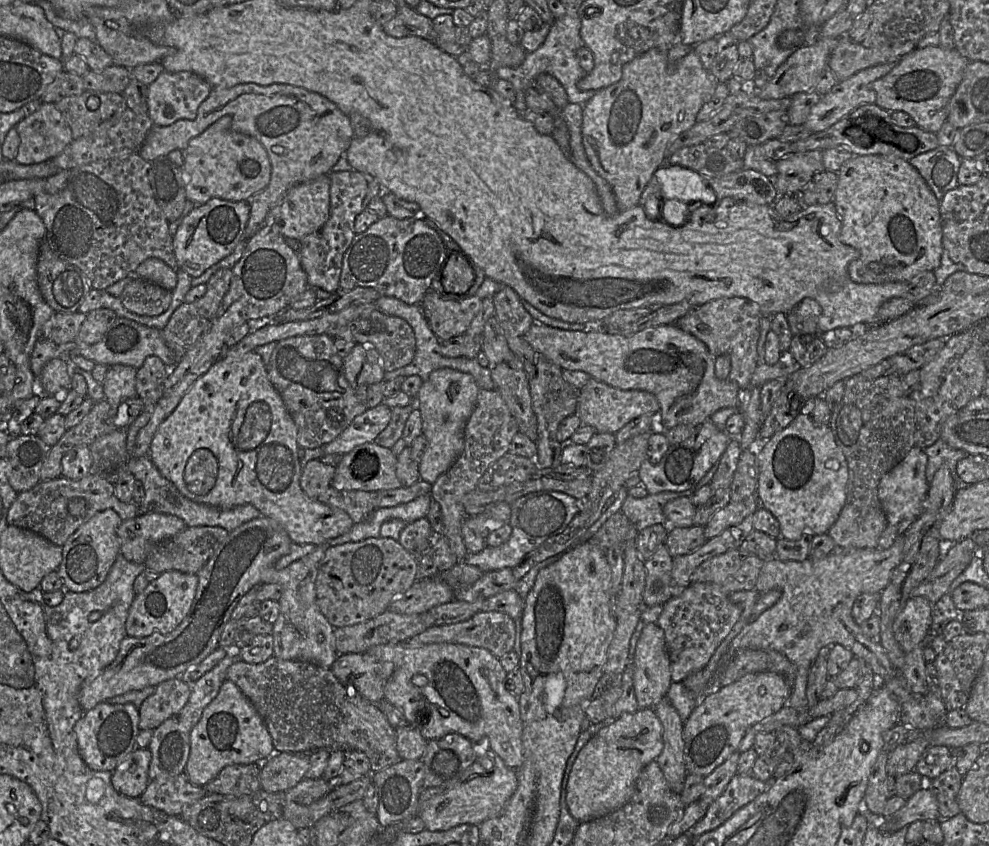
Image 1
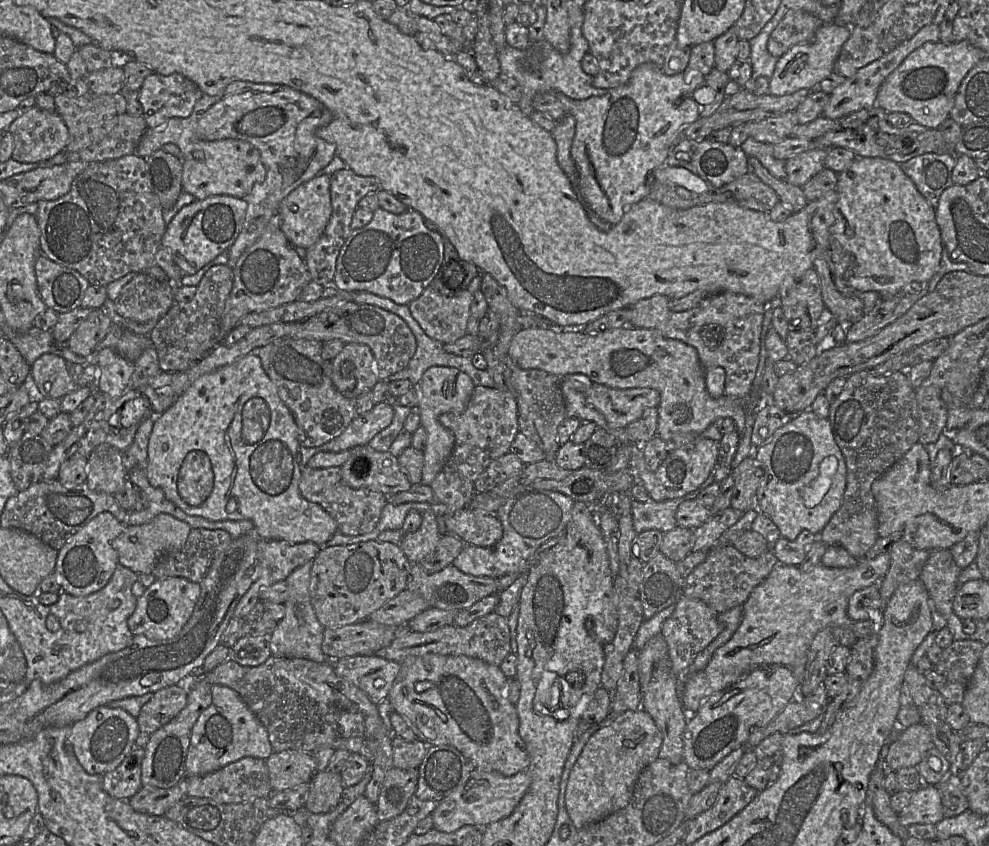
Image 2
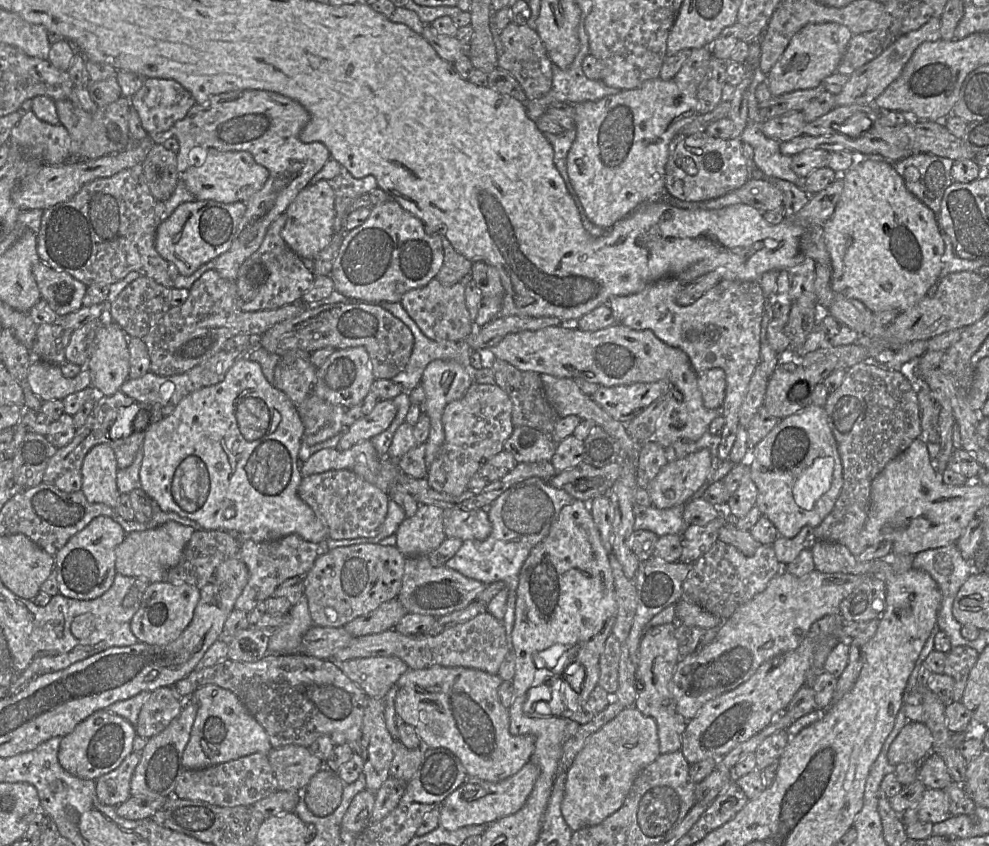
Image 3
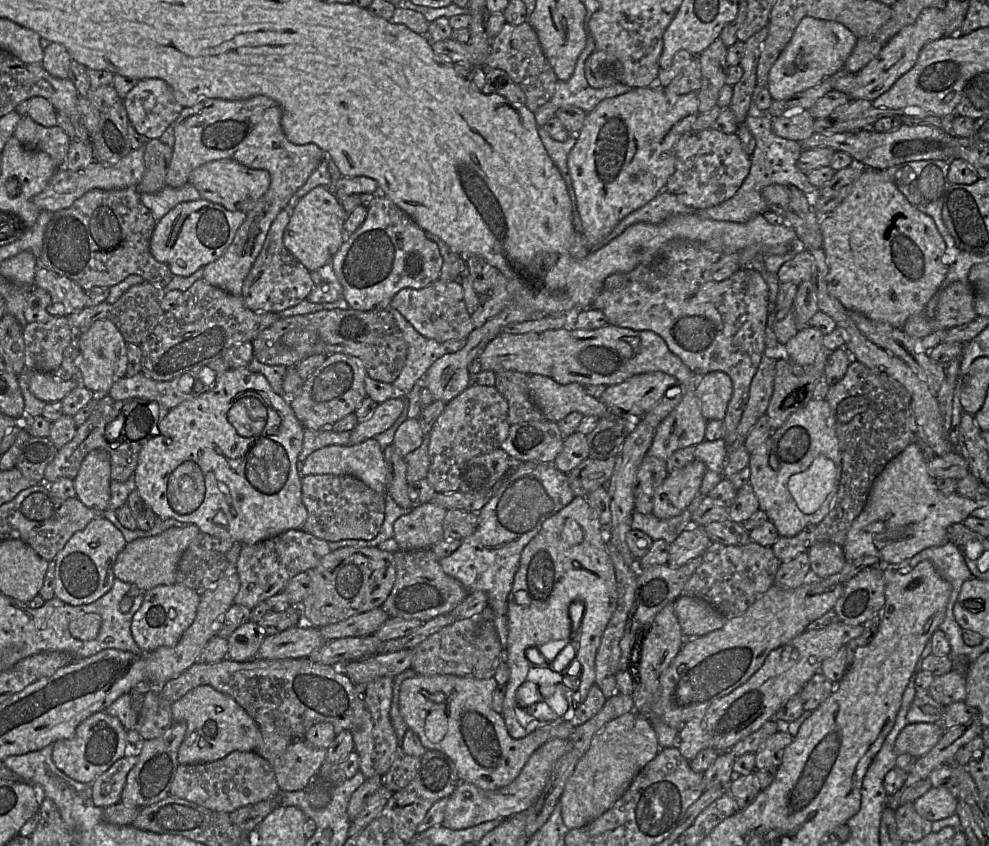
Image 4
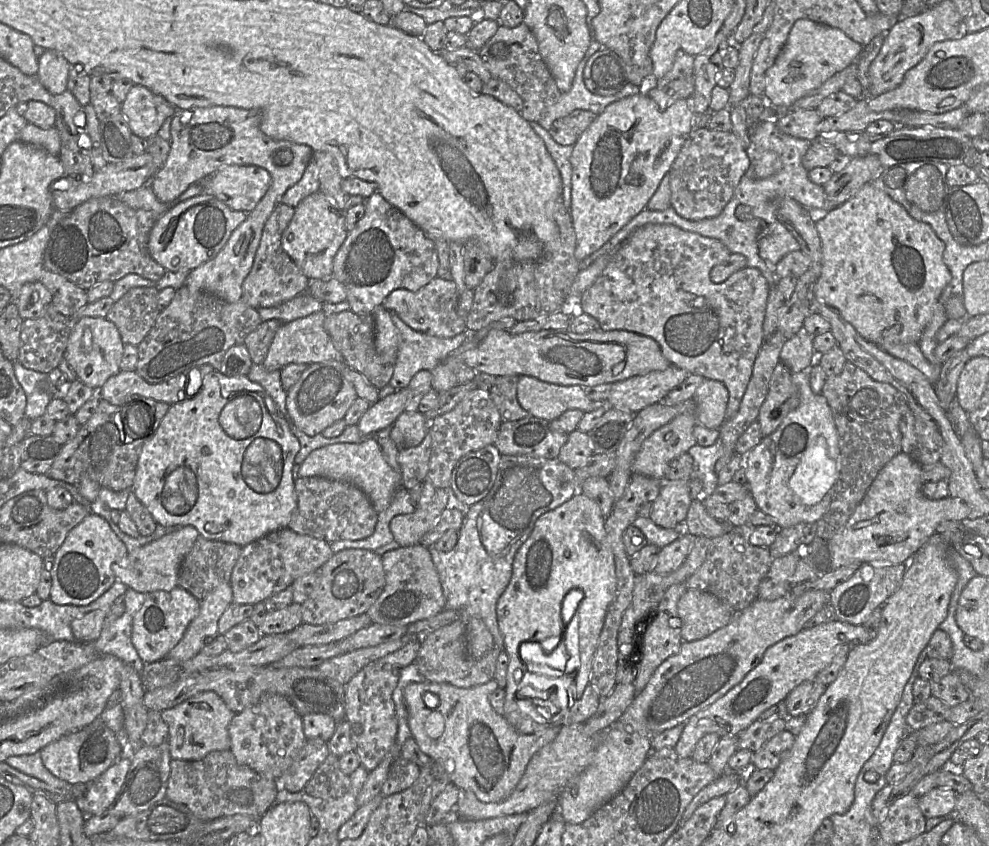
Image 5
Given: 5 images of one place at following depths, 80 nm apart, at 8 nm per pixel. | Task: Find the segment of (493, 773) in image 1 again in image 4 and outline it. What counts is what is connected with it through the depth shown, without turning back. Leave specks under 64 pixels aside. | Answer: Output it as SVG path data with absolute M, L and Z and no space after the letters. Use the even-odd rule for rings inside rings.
M554 738L539 747L528 759L518 777L496 790L484 790L472 783L460 782L448 797L442 825L460 830L495 819L506 819L529 809L543 792L557 760L566 753L568 741Z

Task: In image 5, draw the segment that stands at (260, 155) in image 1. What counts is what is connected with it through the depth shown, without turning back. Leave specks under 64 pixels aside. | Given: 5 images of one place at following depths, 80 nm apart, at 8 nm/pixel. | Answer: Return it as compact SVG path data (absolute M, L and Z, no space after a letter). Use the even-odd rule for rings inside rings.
M224 165L197 183L202 184L202 194L214 196L232 210L250 212L268 191L271 180L270 173L256 165Z

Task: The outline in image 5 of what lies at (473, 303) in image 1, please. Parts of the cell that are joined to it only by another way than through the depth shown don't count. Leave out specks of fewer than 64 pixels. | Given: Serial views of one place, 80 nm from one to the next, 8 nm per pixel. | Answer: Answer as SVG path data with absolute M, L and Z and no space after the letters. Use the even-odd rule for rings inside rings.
M435 277L418 291L393 290L383 302L386 310L393 310L412 329L425 334L452 338L465 332L466 321L458 311L459 291L454 280Z

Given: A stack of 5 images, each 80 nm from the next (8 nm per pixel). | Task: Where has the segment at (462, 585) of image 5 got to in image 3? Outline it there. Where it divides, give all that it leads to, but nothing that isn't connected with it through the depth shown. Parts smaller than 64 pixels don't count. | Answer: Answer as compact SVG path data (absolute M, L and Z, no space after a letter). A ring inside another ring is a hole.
M538 477L525 479L502 493L488 508L492 525L490 535L484 540L463 541L457 553L445 566L462 575L489 585L503 581L508 590L505 615L502 622L505 627L509 651L513 650L512 630L515 621L515 606L519 573L531 549L540 543L549 533L561 509L573 502L574 498L566 491L557 489Z

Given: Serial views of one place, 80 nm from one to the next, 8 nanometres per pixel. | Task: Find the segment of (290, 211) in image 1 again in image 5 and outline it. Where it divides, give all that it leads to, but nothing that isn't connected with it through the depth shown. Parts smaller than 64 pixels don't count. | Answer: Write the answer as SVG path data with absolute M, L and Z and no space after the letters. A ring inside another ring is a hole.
M321 191L305 197L296 207L294 216L282 234L282 246L301 272L309 279L328 280L333 273L333 260L348 235L345 211L339 210L334 202Z

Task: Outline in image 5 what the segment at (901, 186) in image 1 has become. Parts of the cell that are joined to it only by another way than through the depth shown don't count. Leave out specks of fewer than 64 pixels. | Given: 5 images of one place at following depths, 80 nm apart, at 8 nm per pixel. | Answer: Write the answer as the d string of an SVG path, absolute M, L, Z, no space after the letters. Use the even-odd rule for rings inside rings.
M870 182L865 184L845 203L832 209L825 217L816 222L816 229L821 239L822 270L813 288L815 301L835 308L864 339L876 345L881 345L881 343L919 343L926 326L932 318L936 303L951 281L951 273L943 262L945 244L938 238L932 227L925 222L914 219L900 203Z

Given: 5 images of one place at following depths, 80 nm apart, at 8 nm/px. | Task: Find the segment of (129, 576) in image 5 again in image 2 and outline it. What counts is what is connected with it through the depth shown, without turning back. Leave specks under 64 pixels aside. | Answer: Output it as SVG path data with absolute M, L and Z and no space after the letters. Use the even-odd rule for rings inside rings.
M161 513L141 525L124 526L122 533L112 542L118 554L118 563L137 574L151 574L157 560L165 553L182 549L191 527L170 514Z

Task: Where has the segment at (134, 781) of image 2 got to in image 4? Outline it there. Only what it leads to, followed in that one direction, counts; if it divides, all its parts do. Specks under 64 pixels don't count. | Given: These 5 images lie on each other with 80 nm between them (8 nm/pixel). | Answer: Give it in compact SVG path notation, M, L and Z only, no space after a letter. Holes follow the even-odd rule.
M137 751L129 752L93 780L90 787L95 806L106 808L119 802L127 774L137 760Z

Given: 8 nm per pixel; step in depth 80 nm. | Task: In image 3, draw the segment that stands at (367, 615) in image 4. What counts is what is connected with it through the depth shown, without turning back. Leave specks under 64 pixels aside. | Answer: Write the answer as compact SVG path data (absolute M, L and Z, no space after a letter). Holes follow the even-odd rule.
M394 598L381 604L375 610L348 622L344 625L344 629L354 638L379 634L393 629L406 614L406 609L397 598Z

